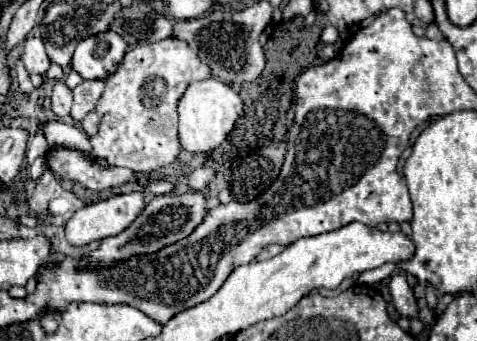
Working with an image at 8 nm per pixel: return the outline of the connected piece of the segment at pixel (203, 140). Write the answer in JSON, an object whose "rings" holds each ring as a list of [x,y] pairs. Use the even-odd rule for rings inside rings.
{"rings":[[[218,78],[200,80],[188,86],[184,96],[178,102],[178,116],[180,116],[180,144],[184,150],[196,154],[196,152],[208,152],[218,148],[230,130],[234,128],[236,120],[242,116],[242,100],[240,96]]]}

